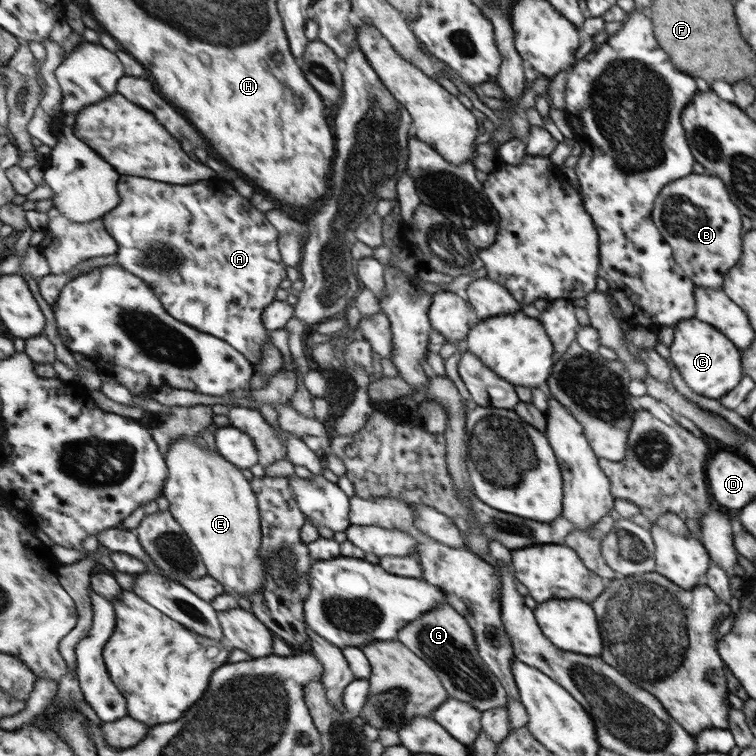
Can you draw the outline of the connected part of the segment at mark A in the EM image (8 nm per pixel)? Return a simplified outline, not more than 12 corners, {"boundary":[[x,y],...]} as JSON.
{"boundary":[[121,176],[119,264],[257,365],[289,266],[237,190]]}

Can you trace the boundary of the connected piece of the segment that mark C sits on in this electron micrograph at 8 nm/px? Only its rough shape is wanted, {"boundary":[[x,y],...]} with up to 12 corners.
{"boundary":[[673,326],[664,351],[695,394],[720,400],[743,360],[716,327]]}

